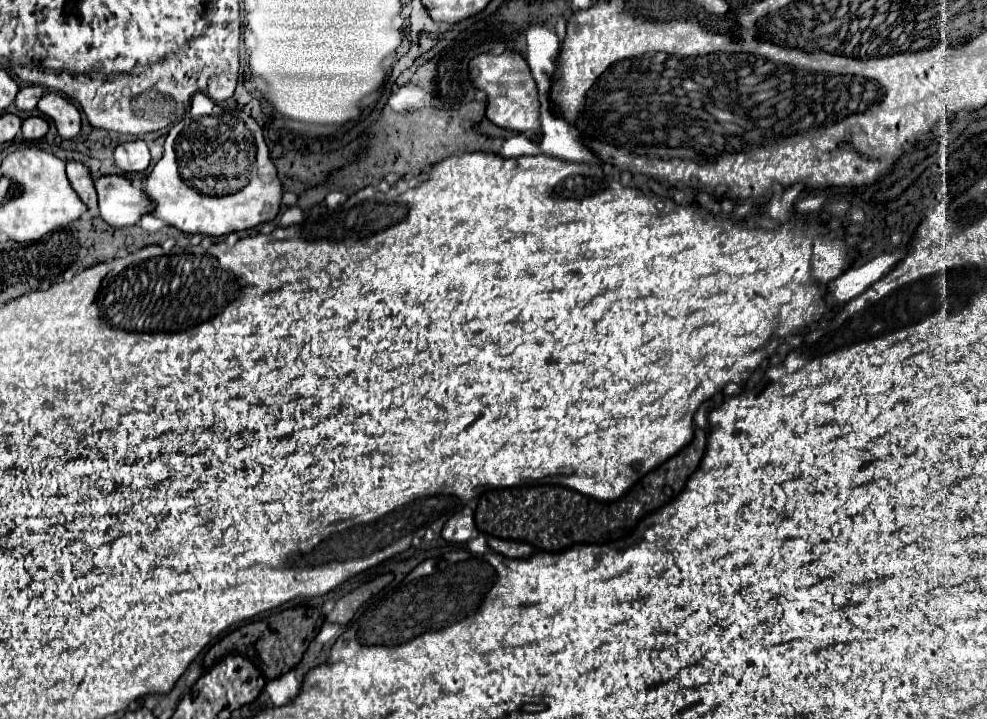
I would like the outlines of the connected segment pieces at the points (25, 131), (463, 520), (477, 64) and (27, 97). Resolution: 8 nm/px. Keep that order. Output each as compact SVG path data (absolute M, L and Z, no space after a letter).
M31 115L23 121L23 127L21 127L21 135L25 141L37 141L41 139L45 133L47 133L49 125L43 117L37 117L37 115Z
M463 507L459 513L455 513L443 527L441 537L453 543L467 543L473 537L477 537L479 531L473 523L473 509L471 507Z
M507 49L499 57L493 53L481 53L469 61L469 77L475 87L481 87L485 93L487 103L487 119L503 129L511 129L517 133L539 135L541 121L539 121L539 101L537 101L537 87L531 77L527 61L521 53Z
M27 85L27 87L19 89L19 93L15 97L15 105L21 111L33 111L37 107L37 101L39 101L39 97L43 93L45 93L43 87L39 87L39 85Z

